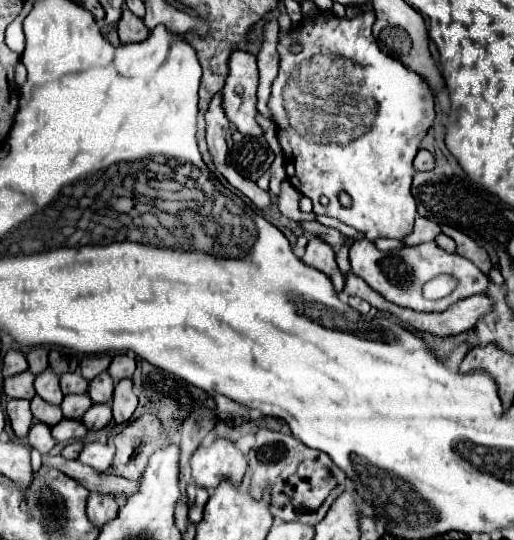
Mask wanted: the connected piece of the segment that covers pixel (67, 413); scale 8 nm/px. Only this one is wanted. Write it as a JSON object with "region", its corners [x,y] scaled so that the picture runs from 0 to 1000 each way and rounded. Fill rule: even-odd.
{"region":[[[136,730],[125,733],[117,756],[125,774],[160,774],[163,763],[179,752],[179,741],[171,737],[171,730]]]}

